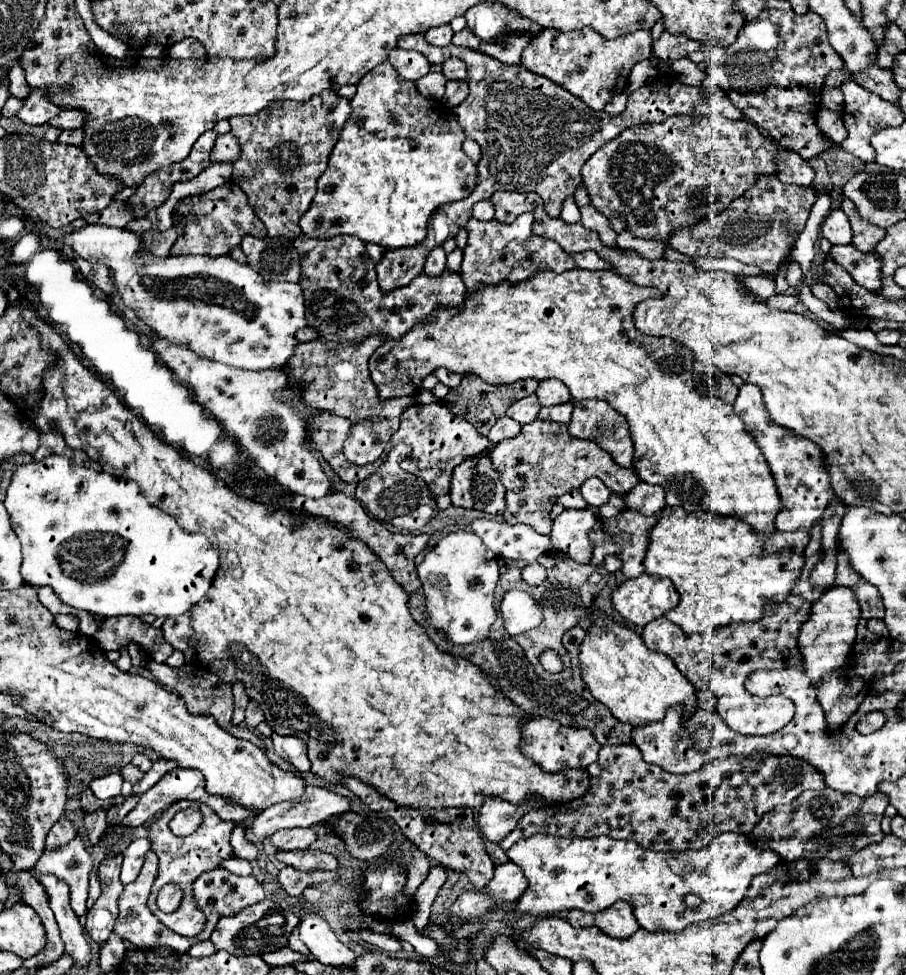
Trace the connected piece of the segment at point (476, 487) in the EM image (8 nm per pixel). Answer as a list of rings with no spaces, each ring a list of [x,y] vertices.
[[[482,454],[480,458],[468,458],[468,462],[462,462],[456,468],[450,490],[450,500],[454,506],[500,516],[506,506],[504,494],[506,490],[500,482],[500,476],[492,468],[488,454]]]

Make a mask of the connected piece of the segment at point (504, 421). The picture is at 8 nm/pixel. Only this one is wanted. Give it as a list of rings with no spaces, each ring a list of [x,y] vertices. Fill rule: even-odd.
[[[502,416],[500,420],[496,420],[496,424],[490,428],[490,432],[488,432],[488,440],[492,442],[492,444],[498,444],[498,442],[502,442],[502,440],[506,440],[506,438],[514,438],[516,434],[520,434],[520,424],[518,422],[514,422],[512,418],[508,418],[508,416]]]

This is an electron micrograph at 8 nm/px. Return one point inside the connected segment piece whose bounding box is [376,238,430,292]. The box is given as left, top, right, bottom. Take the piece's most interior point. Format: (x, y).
(398, 268)

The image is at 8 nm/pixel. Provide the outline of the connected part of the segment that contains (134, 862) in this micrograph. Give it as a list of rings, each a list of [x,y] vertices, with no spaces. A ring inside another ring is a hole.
[[[146,838],[134,840],[126,850],[124,850],[124,864],[122,864],[122,874],[120,880],[122,884],[130,884],[134,878],[138,878],[138,872],[144,862],[144,854],[150,850]]]

